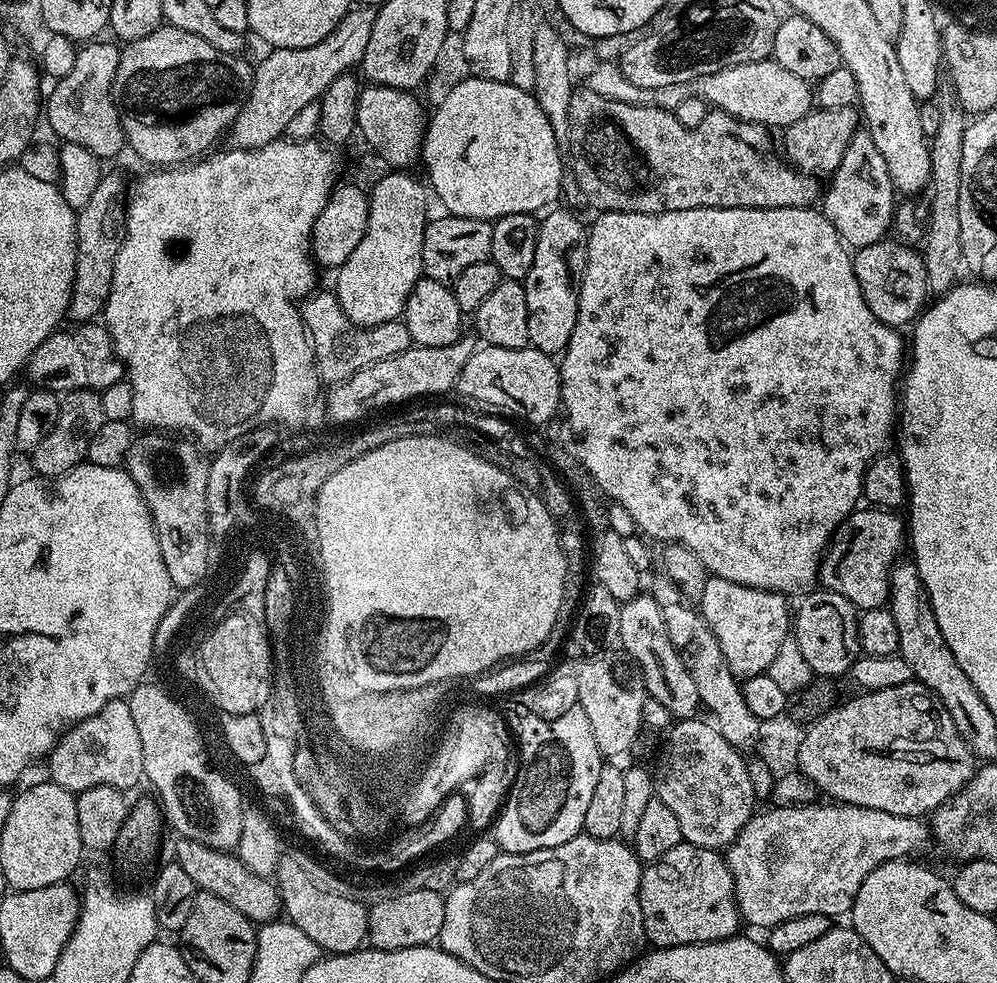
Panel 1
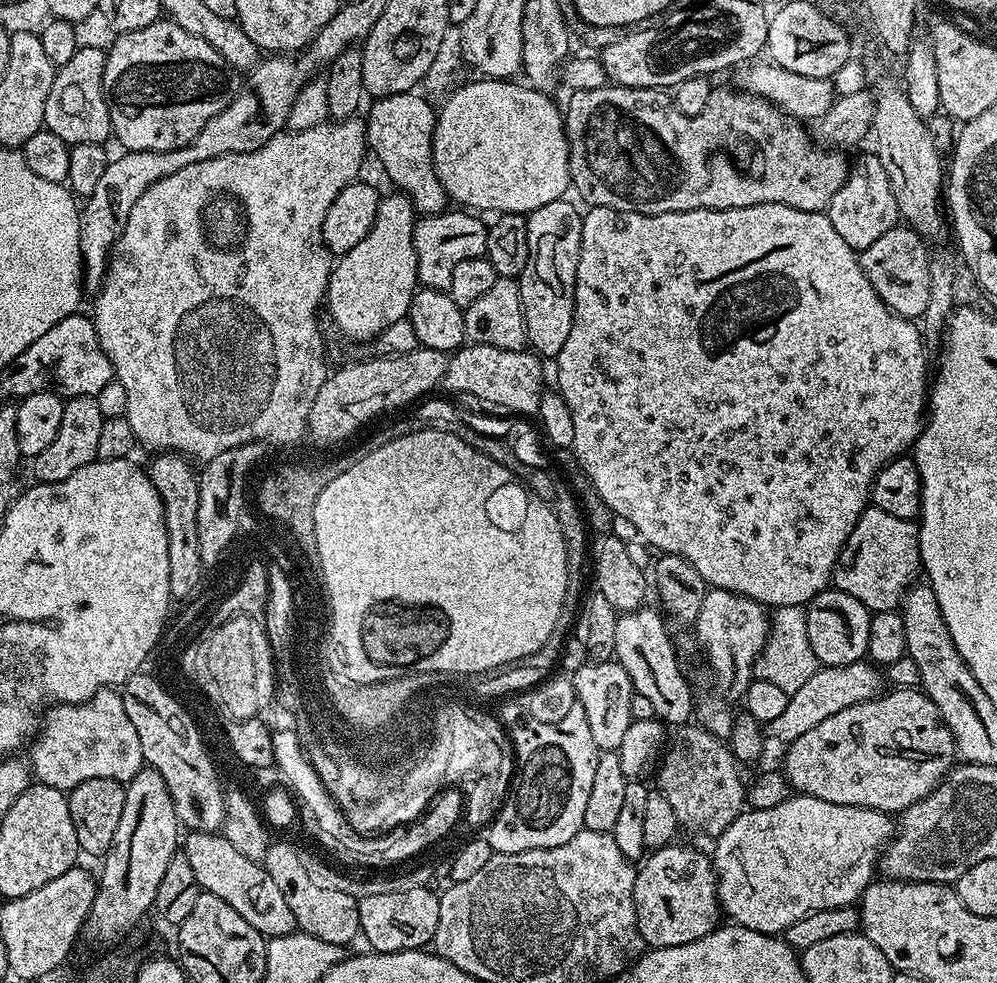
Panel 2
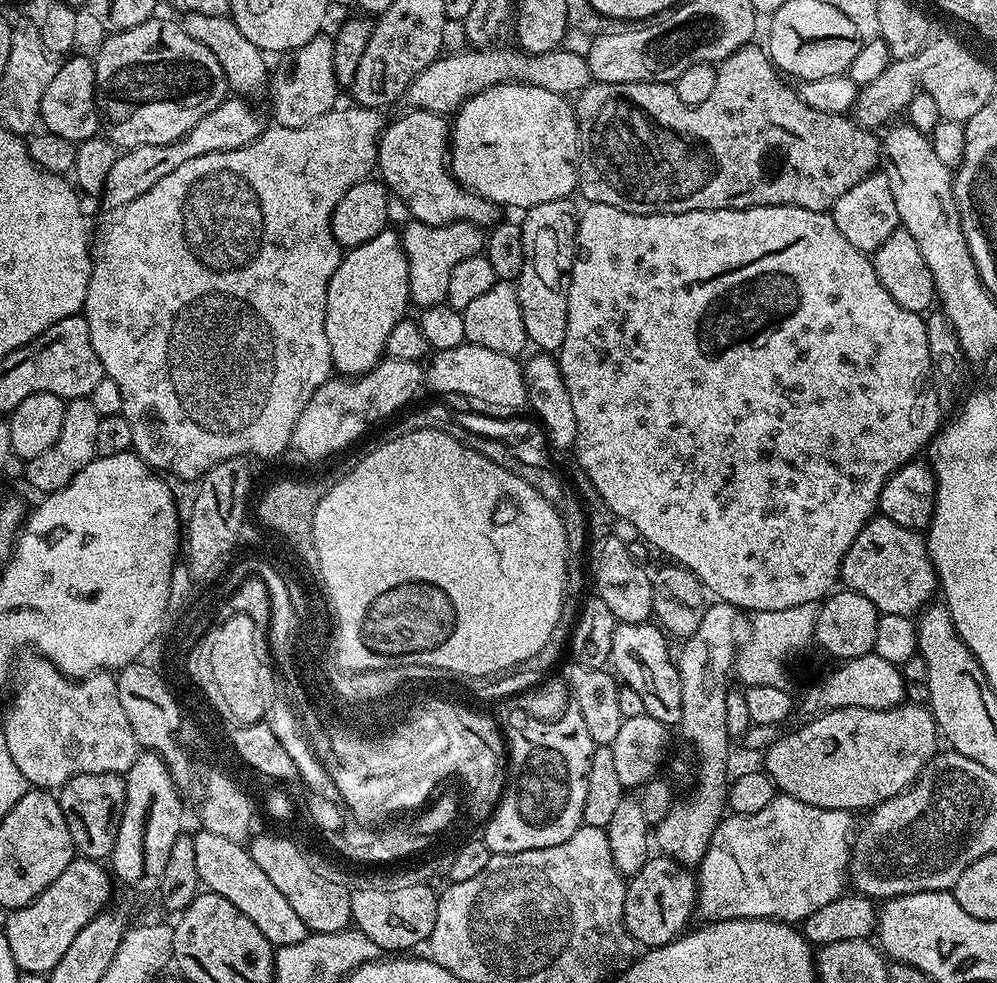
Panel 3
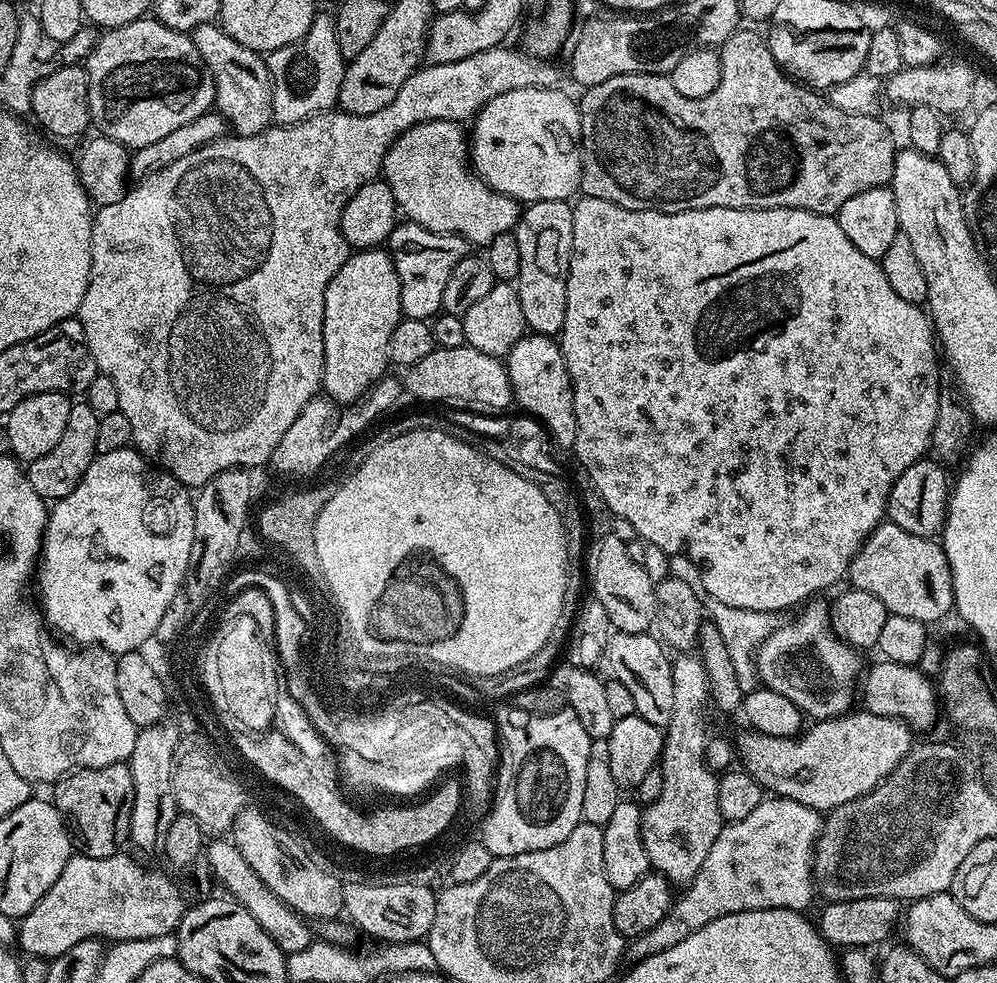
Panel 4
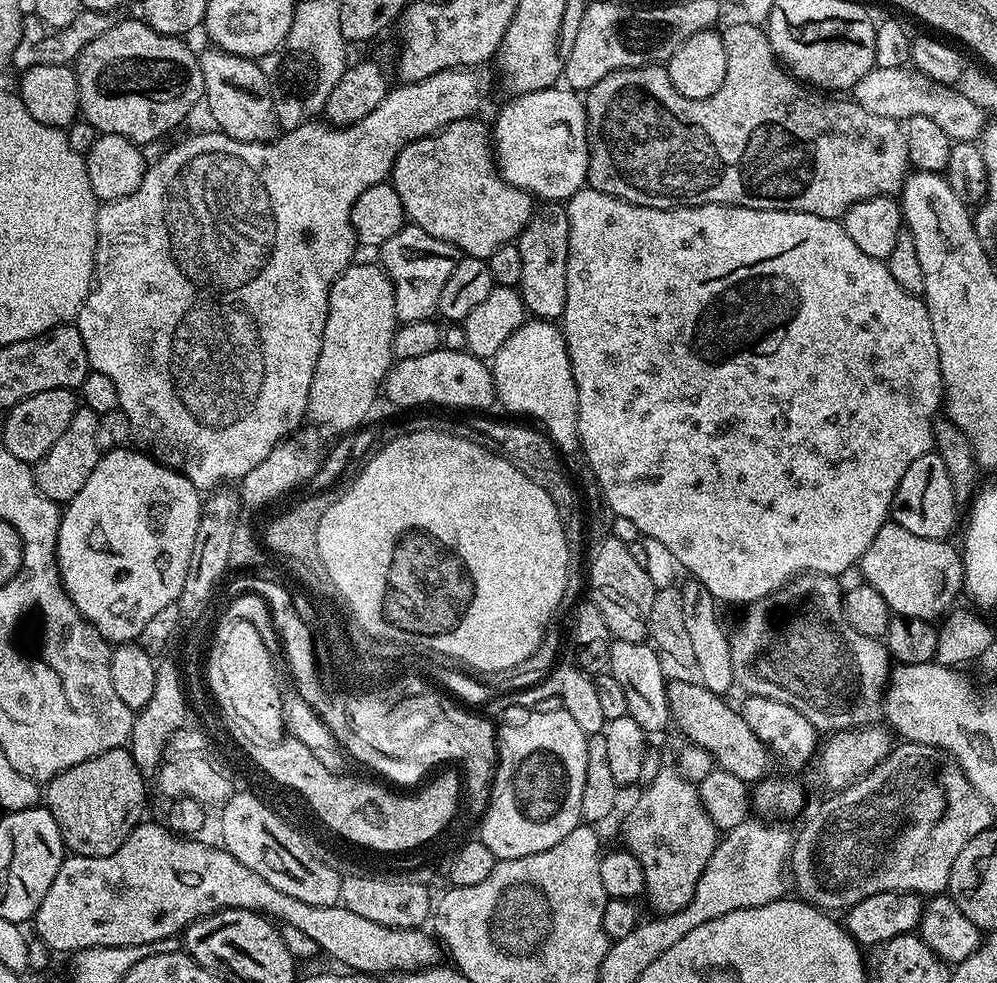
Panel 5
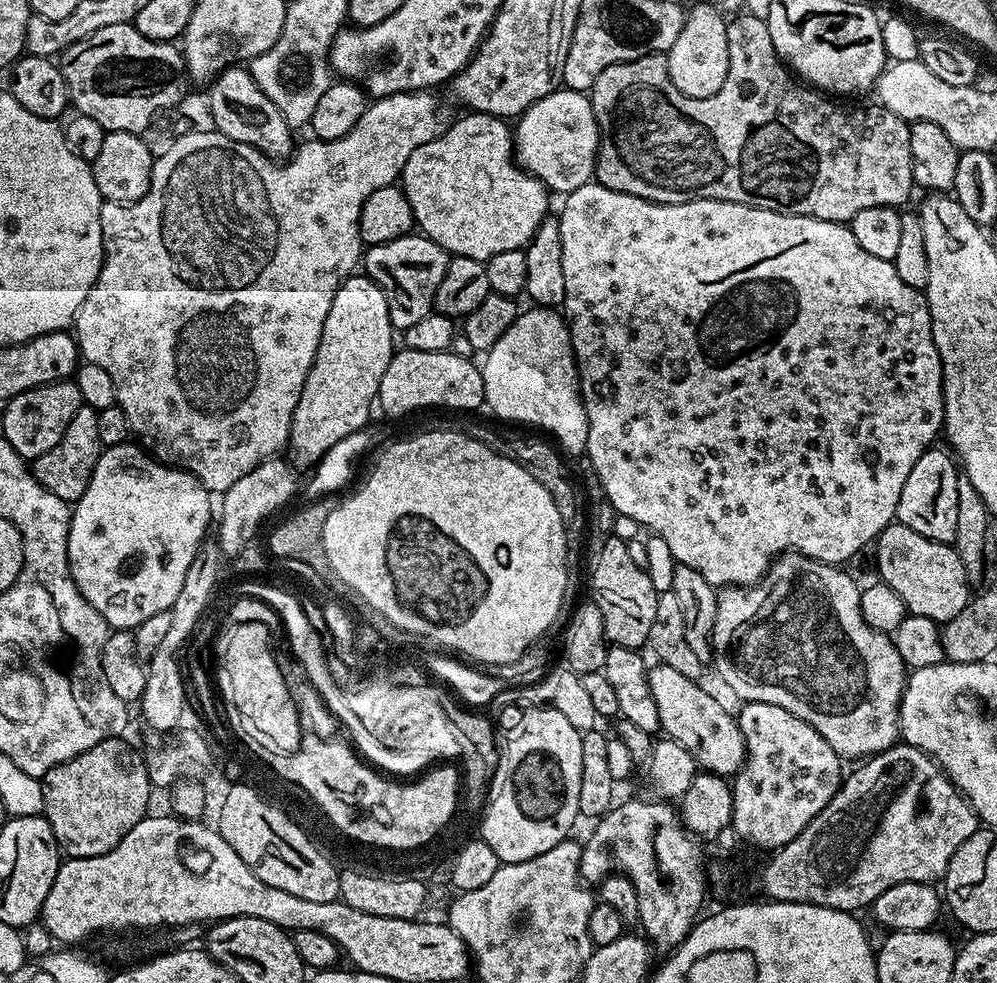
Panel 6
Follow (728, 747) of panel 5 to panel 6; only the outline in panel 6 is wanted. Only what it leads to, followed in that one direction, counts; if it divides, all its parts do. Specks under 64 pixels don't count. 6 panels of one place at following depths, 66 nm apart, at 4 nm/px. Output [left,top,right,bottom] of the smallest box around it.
[648,662,746,778]

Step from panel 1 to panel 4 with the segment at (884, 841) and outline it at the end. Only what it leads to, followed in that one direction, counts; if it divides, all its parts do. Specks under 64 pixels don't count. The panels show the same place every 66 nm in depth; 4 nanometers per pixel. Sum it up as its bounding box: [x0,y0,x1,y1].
[627,798,821,960]

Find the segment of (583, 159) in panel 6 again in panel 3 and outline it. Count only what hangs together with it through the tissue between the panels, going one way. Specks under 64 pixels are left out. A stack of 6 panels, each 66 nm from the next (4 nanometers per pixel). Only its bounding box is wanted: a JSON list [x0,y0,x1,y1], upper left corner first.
[450,84,580,210]

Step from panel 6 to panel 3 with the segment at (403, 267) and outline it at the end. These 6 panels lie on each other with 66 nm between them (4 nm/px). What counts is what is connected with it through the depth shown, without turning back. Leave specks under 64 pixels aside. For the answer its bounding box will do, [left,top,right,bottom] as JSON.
[400,220,486,310]

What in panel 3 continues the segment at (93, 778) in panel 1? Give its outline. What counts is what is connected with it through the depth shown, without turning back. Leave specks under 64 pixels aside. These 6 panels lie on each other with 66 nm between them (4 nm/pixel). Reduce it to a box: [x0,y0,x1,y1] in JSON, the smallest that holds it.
[2,654,138,790]

